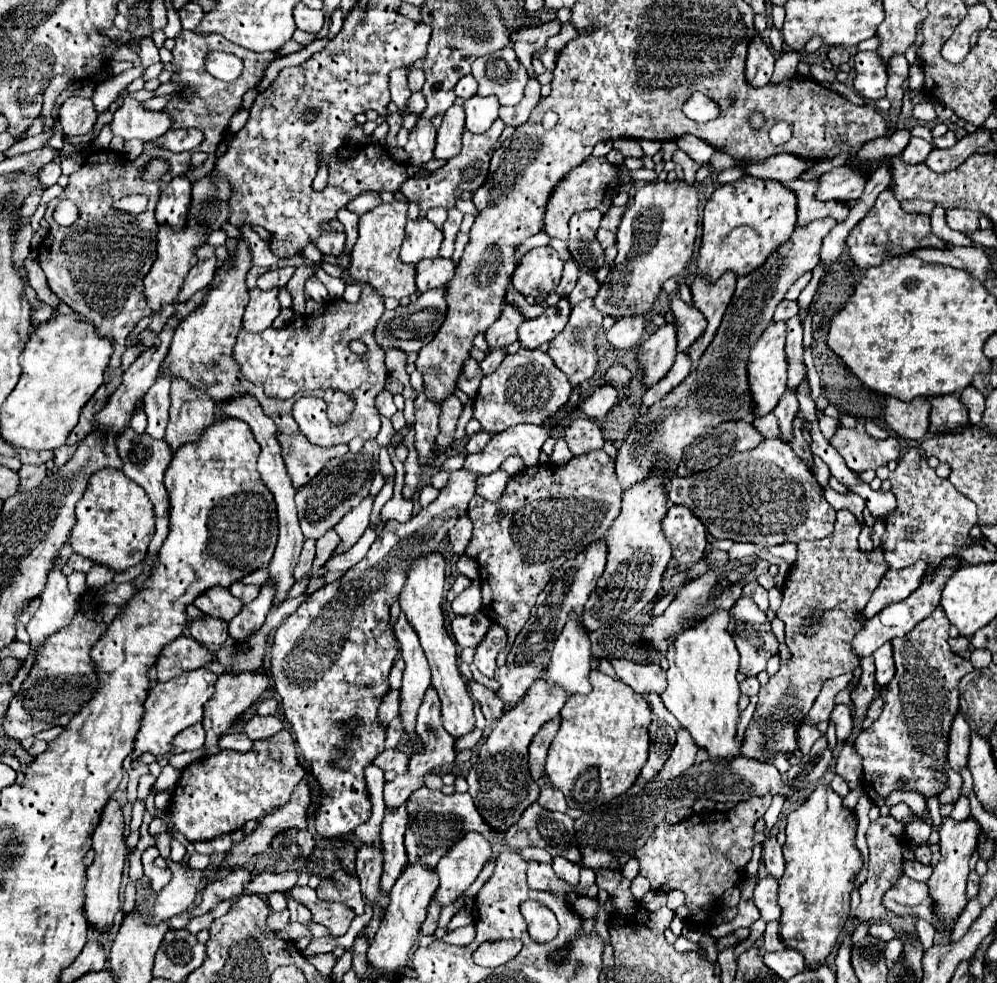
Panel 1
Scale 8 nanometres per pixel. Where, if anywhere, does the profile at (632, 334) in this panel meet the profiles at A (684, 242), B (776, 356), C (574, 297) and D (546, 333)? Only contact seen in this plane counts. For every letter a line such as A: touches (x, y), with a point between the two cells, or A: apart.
A: touches (630, 315)
B: apart
C: apart
D: apart

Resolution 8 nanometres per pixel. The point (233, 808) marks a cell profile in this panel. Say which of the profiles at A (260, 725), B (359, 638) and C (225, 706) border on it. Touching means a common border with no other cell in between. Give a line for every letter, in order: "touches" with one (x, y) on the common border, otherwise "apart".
A: touches (270, 737)
B: touches (294, 739)
C: touches (214, 754)

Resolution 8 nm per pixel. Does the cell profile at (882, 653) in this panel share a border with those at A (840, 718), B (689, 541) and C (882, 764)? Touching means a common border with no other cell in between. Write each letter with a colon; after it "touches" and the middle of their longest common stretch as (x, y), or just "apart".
A: apart
B: apart
C: touches (894, 666)

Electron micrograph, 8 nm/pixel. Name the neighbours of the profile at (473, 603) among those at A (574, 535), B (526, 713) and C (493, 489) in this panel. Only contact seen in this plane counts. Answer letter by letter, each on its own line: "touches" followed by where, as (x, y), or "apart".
A: touches (481, 595)
B: apart
C: apart

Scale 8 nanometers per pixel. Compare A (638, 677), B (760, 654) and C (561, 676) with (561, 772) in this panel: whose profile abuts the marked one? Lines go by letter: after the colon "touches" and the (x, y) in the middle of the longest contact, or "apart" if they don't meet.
A: touches (632, 688)
B: apart
C: touches (589, 683)

